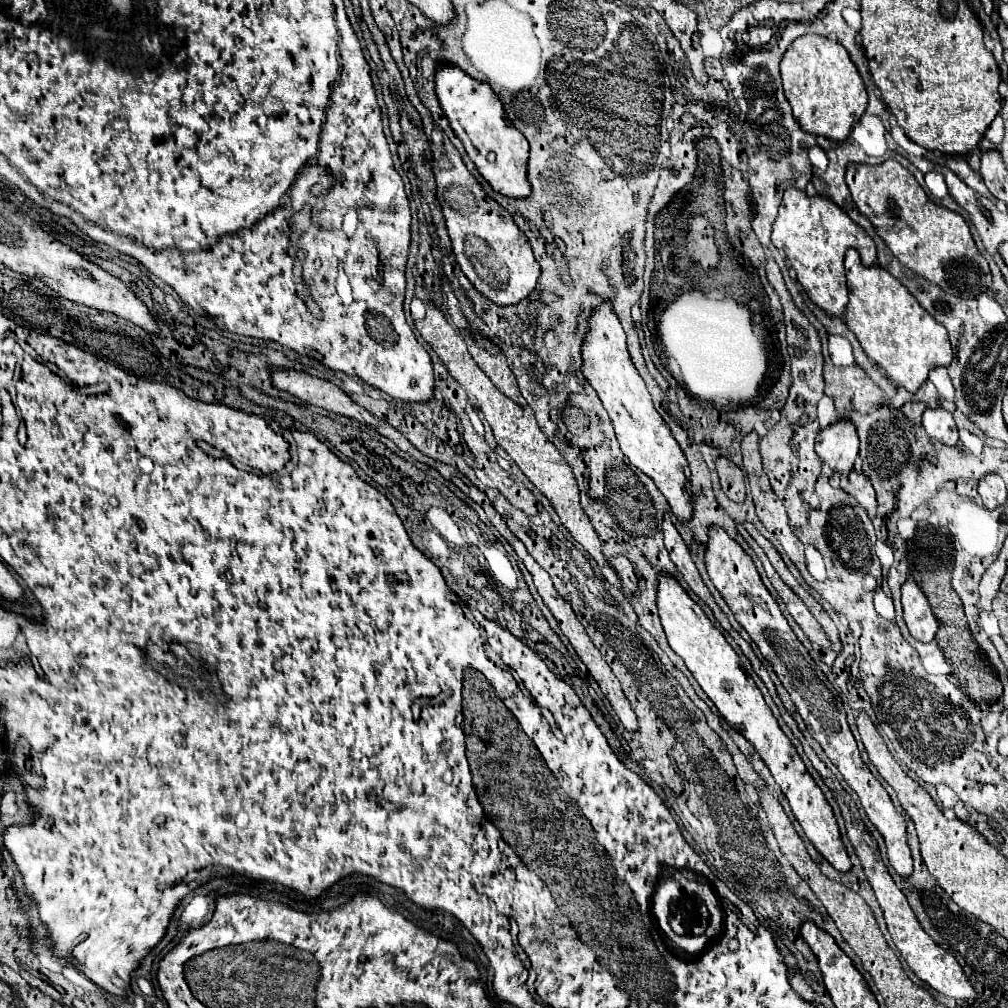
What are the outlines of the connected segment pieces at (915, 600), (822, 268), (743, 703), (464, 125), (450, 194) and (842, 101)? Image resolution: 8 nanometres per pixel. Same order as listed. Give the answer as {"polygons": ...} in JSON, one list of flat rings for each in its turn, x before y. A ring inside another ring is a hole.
{"polygons":[[[909,577,903,587,903,613,905,623,911,631,911,635,923,643,929,643,935,639,935,633,939,629,939,623,933,615,933,609,921,591,921,587,915,583,913,577]],[[789,187,783,193,779,215,773,223,771,241,779,251,785,253,789,265,797,273,797,281,809,299,829,315,843,315,847,307,847,285,843,269,845,251,851,247,857,249,863,265,873,265,877,259,873,239,857,223,853,223,845,211,841,211,829,197,809,197,805,191,795,187]],[[661,575,659,589,657,589,657,605,659,617,669,641,669,647,685,661,685,667,691,671,695,681,701,685,705,695,715,703,719,715,737,729,749,743,755,745,757,753,769,767,773,779,781,787,783,795,787,797,795,819,799,821,805,837,815,845,815,849,841,873,851,871,853,863,847,855,847,849,841,841,839,825,833,815,831,805,823,797,823,791,817,787,813,777,807,773,805,763,797,755,795,747,791,745,789,737,781,731,777,719,773,717,771,709,767,707,759,687,755,681,741,669,739,655,727,643,723,633,707,619,703,609,685,593,685,589,673,579]],[[439,67,435,75,435,91,455,135,461,139,467,155,475,163,481,177,493,187,493,191,511,199,529,197,531,187,527,181,529,143,525,135,509,123,507,113,497,95,493,93,493,89,485,83,471,79,459,67],[491,151,497,155,495,163,487,161,487,155]],[[465,163,443,167,445,169,433,169,437,179,437,199,461,271,473,287,495,305,519,303,523,295,529,295,535,289,539,277,539,263,533,257,525,233,519,231,511,215,483,191]],[[805,35,791,43,781,61,781,79,797,123,811,135,847,141,851,127,867,109,867,91,849,53,821,35]]]}

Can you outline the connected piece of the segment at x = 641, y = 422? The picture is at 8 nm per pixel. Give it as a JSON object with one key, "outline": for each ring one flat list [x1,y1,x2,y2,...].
{"outline":[[607,303,605,307,599,307,593,313,593,319,589,319,589,335,583,343,583,375,589,381,589,385,597,391,603,407,607,409,615,425,615,433,623,455,629,459,633,467,641,469,647,477,653,479,657,489,665,495,671,513,683,523,689,521,693,517,693,493,689,483,691,471,687,459,679,443,671,435,669,425,655,411,645,381,641,379,639,371,635,369,629,357,625,331,615,311]]}

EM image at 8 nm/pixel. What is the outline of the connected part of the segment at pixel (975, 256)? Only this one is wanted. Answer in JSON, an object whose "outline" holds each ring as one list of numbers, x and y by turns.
{"outline":[[895,159,883,165,851,163,845,177,857,209,873,223,879,237,905,267,955,297,975,299,991,287,989,263,979,255,965,219,947,207,935,205,901,163]]}

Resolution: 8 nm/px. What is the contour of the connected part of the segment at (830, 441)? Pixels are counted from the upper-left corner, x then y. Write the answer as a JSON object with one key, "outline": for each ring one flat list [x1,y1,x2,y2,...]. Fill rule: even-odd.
{"outline":[[843,417,833,425,819,429,815,451,833,471,847,475,853,469,855,457,859,453,859,437,853,421]]}

